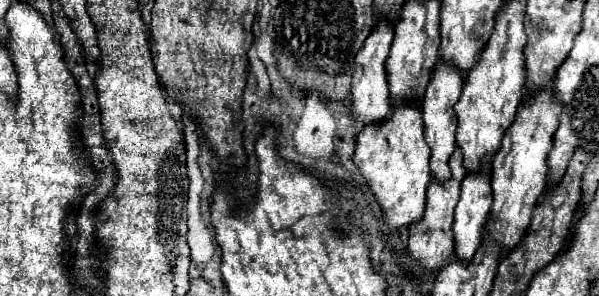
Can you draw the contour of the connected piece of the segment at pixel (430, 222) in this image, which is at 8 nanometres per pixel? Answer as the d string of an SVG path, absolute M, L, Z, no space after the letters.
M456 145L456 151L452 153L448 165L452 171L452 177L448 181L438 181L432 179L426 191L426 209L424 209L424 217L416 223L410 225L410 239L408 239L408 251L410 255L420 261L426 269L434 269L434 267L444 267L454 253L454 233L452 233L452 223L454 223L454 207L458 203L458 195L460 195L460 183L466 177L466 167L464 167L464 157L460 147Z

